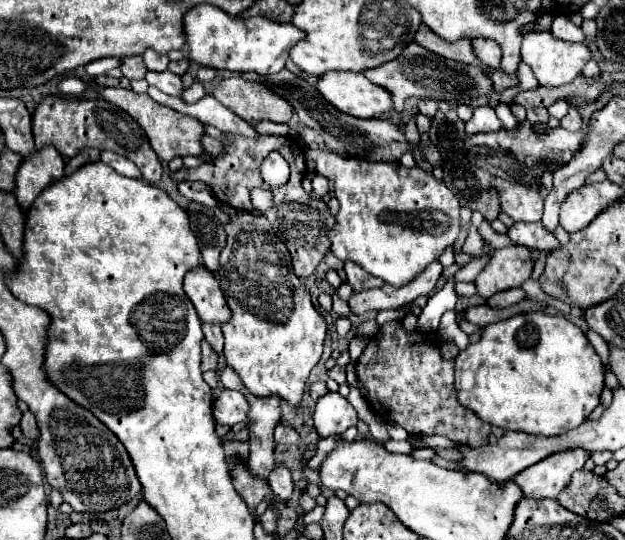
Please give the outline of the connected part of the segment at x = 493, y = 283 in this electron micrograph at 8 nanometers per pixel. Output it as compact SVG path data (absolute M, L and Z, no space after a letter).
M524 245L496 249L488 265L474 279L476 289L484 299L488 299L492 293L520 287L526 279L530 279L532 265L534 265L532 253Z

